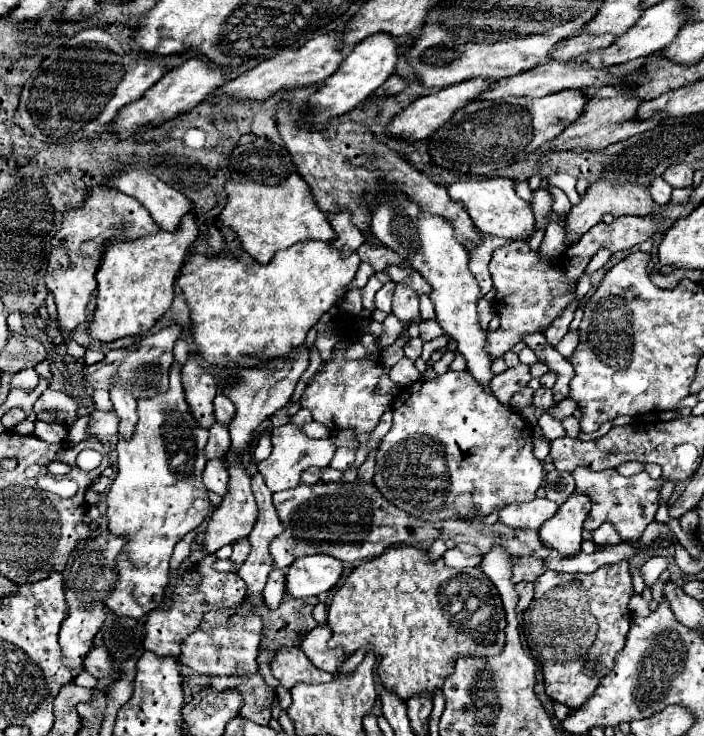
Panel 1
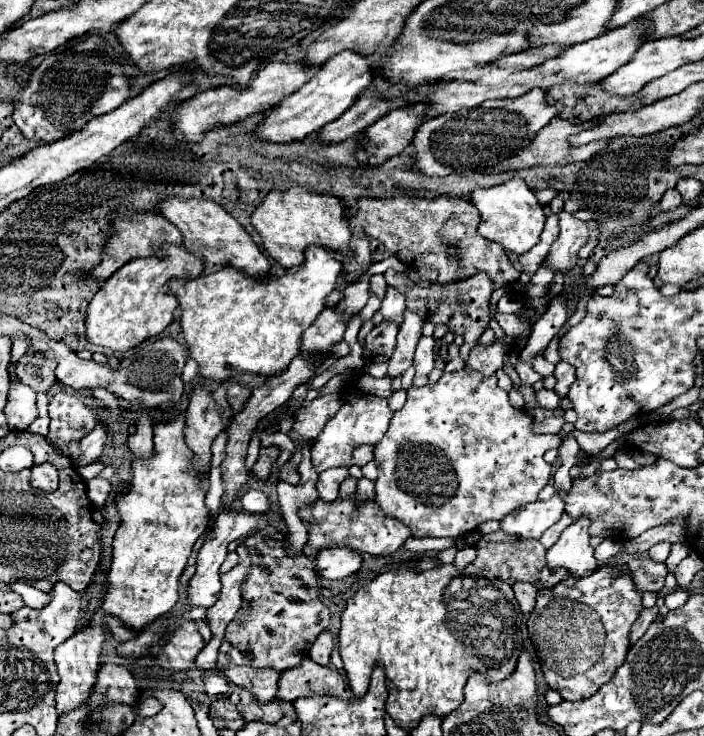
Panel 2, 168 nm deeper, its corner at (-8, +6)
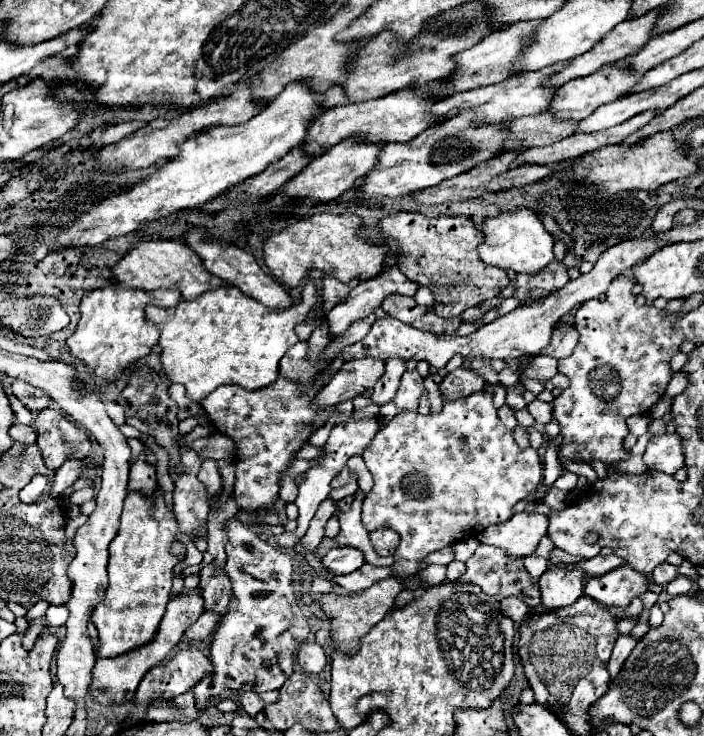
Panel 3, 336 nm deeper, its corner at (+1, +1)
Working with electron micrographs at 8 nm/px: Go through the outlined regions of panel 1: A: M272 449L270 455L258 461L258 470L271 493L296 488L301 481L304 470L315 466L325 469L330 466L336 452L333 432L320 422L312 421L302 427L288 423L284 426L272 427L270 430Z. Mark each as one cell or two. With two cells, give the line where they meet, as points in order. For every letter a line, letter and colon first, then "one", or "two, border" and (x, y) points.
A: two, border (301, 428), (311, 437), (332, 437)

